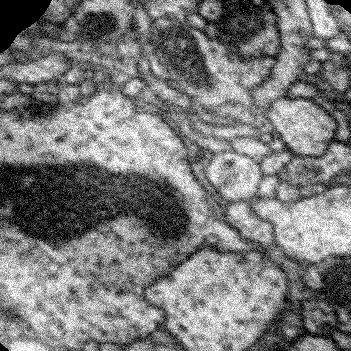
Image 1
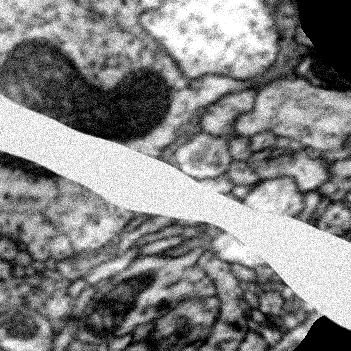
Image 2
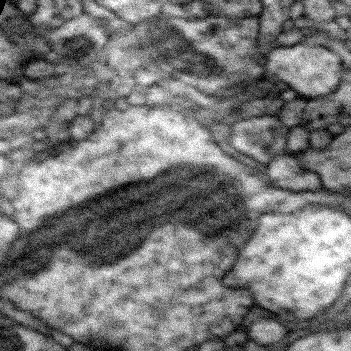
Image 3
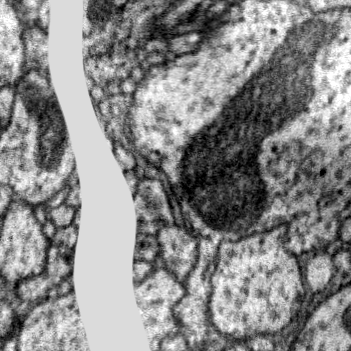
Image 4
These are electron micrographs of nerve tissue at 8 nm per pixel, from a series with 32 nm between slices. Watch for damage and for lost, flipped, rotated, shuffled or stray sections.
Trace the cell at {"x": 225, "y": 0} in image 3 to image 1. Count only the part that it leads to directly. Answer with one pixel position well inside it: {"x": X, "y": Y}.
{"x": 267, "y": 41}

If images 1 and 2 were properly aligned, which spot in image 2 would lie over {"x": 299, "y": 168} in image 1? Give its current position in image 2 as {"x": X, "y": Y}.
{"x": 271, "y": 166}

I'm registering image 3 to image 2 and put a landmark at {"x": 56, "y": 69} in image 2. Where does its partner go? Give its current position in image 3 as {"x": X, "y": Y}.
{"x": 124, "y": 240}

